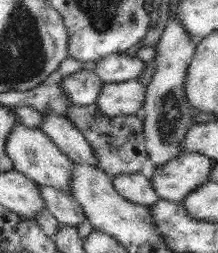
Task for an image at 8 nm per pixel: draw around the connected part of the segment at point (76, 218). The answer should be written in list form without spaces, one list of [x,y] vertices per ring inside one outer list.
[[[40,185],[40,194],[46,202],[44,209],[50,212],[61,224],[70,225],[70,227],[77,229],[80,223],[86,221],[84,208],[69,192]]]

